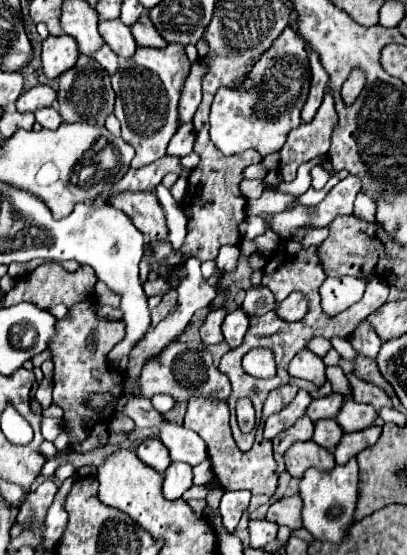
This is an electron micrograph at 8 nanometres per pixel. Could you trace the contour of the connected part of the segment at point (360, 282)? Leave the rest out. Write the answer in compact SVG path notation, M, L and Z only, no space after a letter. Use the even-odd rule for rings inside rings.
M328 277L320 287L322 297L322 309L328 315L340 313L348 309L350 305L358 303L362 299L362 293L366 289L366 277Z

